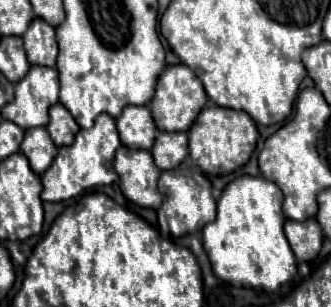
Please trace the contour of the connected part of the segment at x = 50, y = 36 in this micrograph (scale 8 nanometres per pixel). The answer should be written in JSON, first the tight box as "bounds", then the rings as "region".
{"bounds":[22,18,58,66],"region":[[[34,18],[28,30],[24,32],[22,40],[24,40],[24,50],[28,54],[30,64],[38,64],[38,66],[56,64],[58,44],[54,38],[54,28],[48,22]]]}

